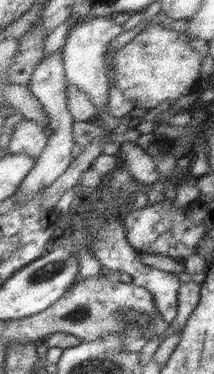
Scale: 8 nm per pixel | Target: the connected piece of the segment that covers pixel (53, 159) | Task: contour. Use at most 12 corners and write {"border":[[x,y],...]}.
{"border":[[61,49],[35,66],[28,88],[52,130],[20,183],[17,204],[62,176],[75,140]]}

